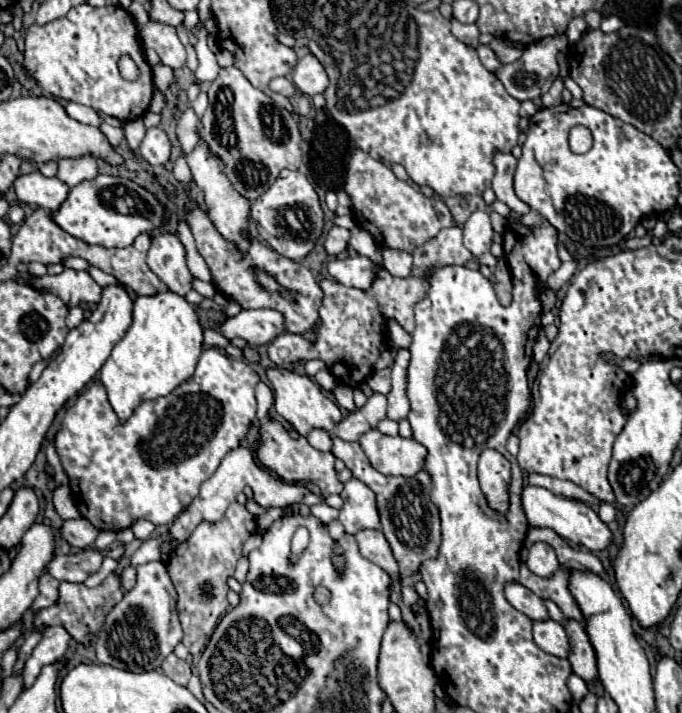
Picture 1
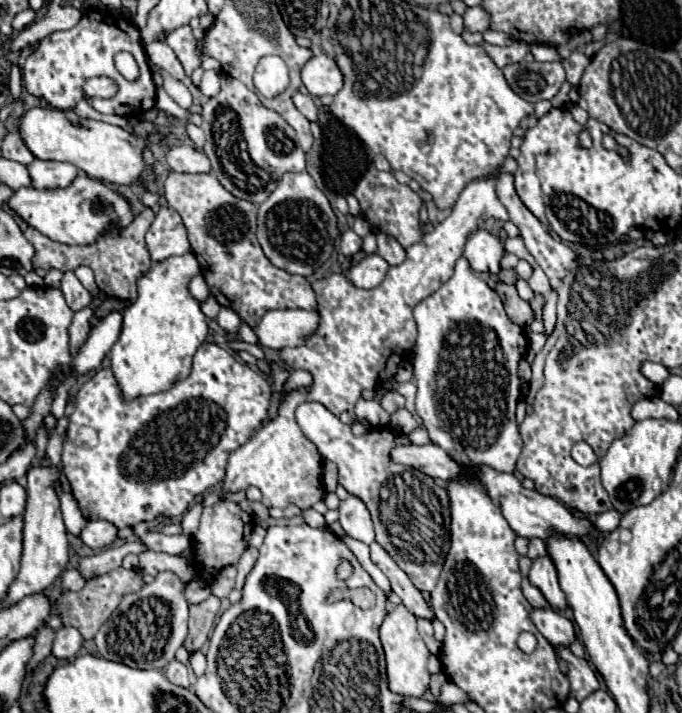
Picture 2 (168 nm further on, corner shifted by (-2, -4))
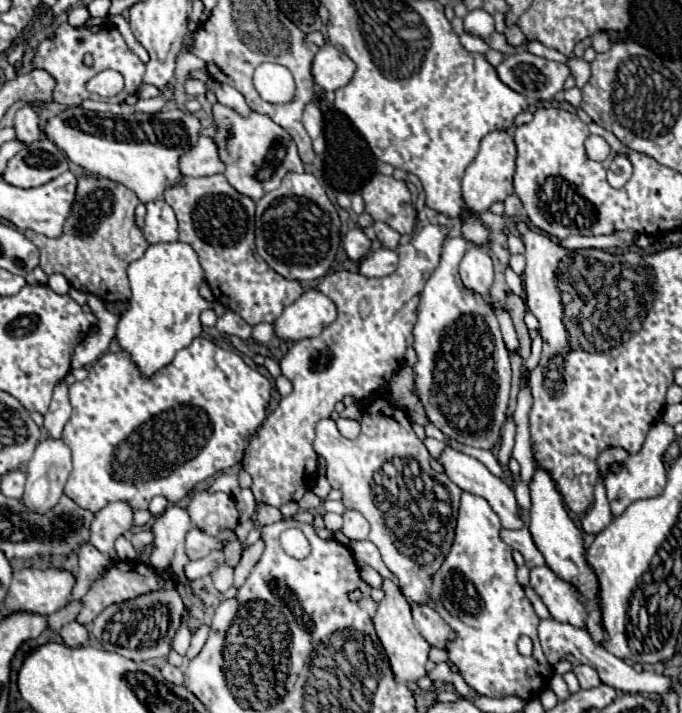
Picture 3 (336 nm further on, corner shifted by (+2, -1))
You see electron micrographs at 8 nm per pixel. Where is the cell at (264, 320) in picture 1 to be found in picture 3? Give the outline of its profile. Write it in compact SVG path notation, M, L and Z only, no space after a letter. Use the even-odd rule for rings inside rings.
M310 289L298 301L284 307L282 315L274 321L274 333L282 341L310 339L320 335L322 329L334 319L334 303L320 291Z

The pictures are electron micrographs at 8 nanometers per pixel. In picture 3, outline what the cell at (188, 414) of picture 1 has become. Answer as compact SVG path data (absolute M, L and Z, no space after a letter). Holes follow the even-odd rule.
M196 337L188 347L178 351L170 367L164 367L148 381L138 375L138 369L124 351L102 355L88 369L84 381L70 385L70 403L74 409L64 427L62 441L72 451L74 467L64 493L92 513L98 513L114 501L124 501L134 511L148 509L148 503L156 495L176 505L196 483L240 463L248 437L252 437L266 419L270 389L270 381L256 369L250 369L240 355L204 337Z

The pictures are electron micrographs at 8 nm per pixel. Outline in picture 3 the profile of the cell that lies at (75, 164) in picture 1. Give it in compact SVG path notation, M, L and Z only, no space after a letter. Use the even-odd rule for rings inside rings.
M40 139L34 141L30 147L24 147L8 161L4 181L14 187L30 189L56 179L66 169L68 159L64 151L60 151L52 141Z

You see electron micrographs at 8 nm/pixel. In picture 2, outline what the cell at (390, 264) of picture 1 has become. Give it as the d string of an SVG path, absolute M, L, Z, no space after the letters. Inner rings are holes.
M376 232L376 240L378 240L378 254L390 264L390 266L396 266L396 264L402 264L404 258L406 258L406 252L404 248L398 244L396 238L388 236L388 234L382 234L382 232Z

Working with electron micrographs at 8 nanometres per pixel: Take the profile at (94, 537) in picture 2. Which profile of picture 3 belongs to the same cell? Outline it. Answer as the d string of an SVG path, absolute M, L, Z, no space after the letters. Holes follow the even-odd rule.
M110 503L110 507L104 507L96 513L92 525L90 525L90 543L104 555L112 555L114 561L118 561L114 553L114 541L132 529L132 511L126 507L126 503Z

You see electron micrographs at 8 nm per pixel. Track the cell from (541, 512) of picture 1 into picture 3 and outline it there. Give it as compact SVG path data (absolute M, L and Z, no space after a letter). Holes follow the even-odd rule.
M446 445L444 451L440 453L438 461L440 461L440 465L444 467L444 471L446 471L446 475L450 477L452 483L456 483L462 491L468 491L468 493L472 493L472 495L478 495L478 497L482 497L482 499L486 499L486 501L490 503L490 507L492 507L492 509L496 511L496 515L500 517L504 529L522 529L522 527L526 525L524 515L522 515L522 511L520 511L520 507L518 507L518 501L516 501L514 489L512 489L508 483L504 483L500 477L492 475L484 463L480 463L478 459L474 459L474 457L462 453L462 451L458 451L458 449L454 449L454 447L448 447L448 445Z

